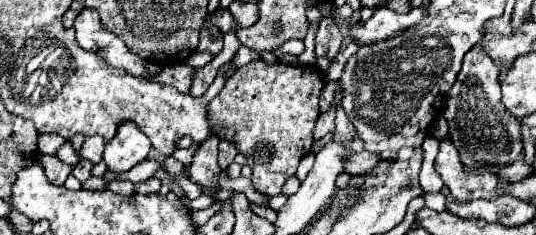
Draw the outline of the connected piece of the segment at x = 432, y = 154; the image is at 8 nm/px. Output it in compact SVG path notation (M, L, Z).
M428 135L425 137L421 147L423 150L423 162L419 173L419 184L425 193L439 192L444 183L435 171L436 149L432 147L432 139L428 139Z

